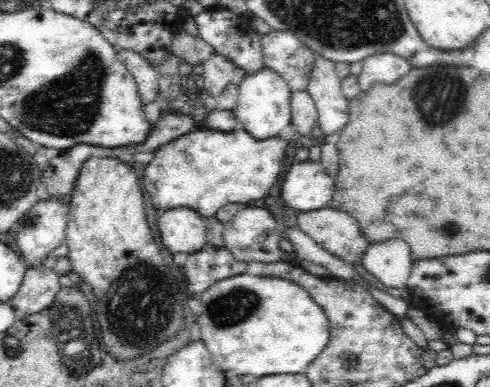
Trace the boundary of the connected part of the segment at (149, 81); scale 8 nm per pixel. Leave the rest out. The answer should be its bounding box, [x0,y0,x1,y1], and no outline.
[117,49,159,106]

